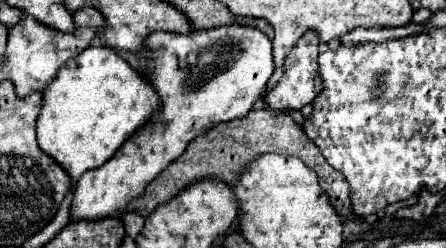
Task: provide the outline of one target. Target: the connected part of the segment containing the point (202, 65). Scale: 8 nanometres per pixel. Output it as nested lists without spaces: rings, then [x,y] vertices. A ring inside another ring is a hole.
[[[230,24],[230,26],[216,26],[210,30],[196,30],[190,34],[168,34],[168,32],[154,32],[152,34],[152,50],[146,52],[150,58],[146,72],[142,74],[154,92],[160,98],[160,110],[152,116],[142,128],[138,128],[118,150],[116,154],[100,168],[88,170],[74,190],[72,200],[72,220],[98,220],[108,218],[116,210],[124,208],[130,200],[138,198],[144,188],[172,162],[176,156],[184,152],[188,142],[202,136],[210,128],[220,122],[230,122],[248,116],[254,102],[262,96],[268,78],[274,72],[272,60],[272,42],[268,36],[256,28]]]

